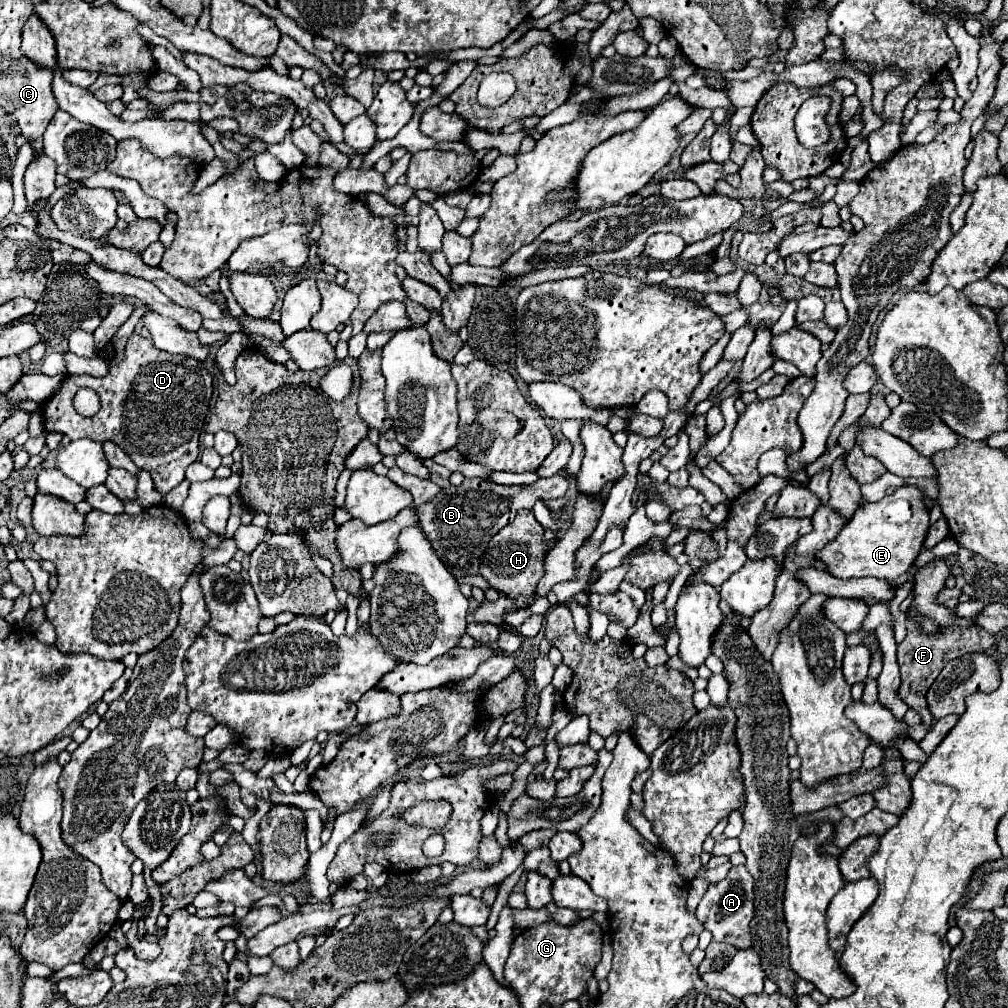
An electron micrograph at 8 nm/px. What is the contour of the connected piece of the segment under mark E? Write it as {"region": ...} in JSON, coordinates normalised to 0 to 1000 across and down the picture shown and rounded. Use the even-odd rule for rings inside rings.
{"region":[[[895,481],[875,497],[855,499],[837,525],[813,545],[810,553],[819,559],[821,568],[831,574],[871,572],[885,576],[897,570],[907,561],[923,525],[923,511],[917,493],[917,487],[909,481]]]}

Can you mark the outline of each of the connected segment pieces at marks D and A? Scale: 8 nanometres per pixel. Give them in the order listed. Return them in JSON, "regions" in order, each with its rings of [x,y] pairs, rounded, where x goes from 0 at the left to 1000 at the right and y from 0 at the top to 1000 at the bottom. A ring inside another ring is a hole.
{"regions":[[[[131,330],[125,340],[125,356],[121,360],[109,356],[105,374],[67,372],[63,376],[60,388],[44,402],[44,424],[63,430],[69,436],[87,434],[99,438],[101,432],[105,432],[117,439],[139,465],[147,467],[155,487],[165,491],[183,477],[185,463],[198,451],[196,434],[206,412],[208,394],[210,372],[200,358],[159,348],[149,336]],[[81,384],[89,384],[99,392],[99,408],[91,414],[79,412],[71,402],[75,388]]],[[[738,858],[726,860],[720,872],[712,876],[704,876],[694,898],[690,904],[692,914],[698,918],[700,924],[706,926],[708,934],[724,936],[730,941],[742,941],[746,932],[744,932],[744,914],[748,906],[748,872],[740,864]]]]}

